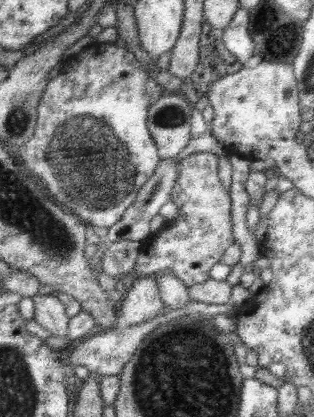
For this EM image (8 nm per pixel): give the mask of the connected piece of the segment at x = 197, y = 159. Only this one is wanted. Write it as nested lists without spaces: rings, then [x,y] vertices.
[[[209,152],[191,154],[179,164],[179,176],[171,190],[171,201],[179,208],[179,218],[142,241],[134,270],[141,277],[174,273],[188,288],[209,280],[211,267],[221,260],[223,252],[236,240],[233,236],[231,195],[221,185],[218,156]]]

